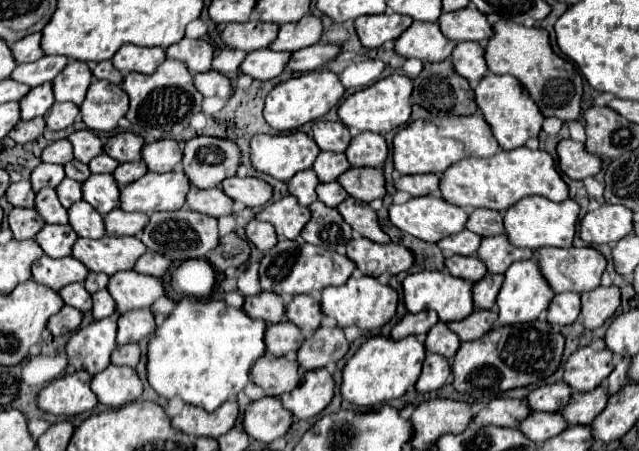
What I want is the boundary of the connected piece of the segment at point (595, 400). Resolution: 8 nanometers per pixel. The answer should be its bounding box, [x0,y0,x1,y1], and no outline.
[562,387,610,425]

